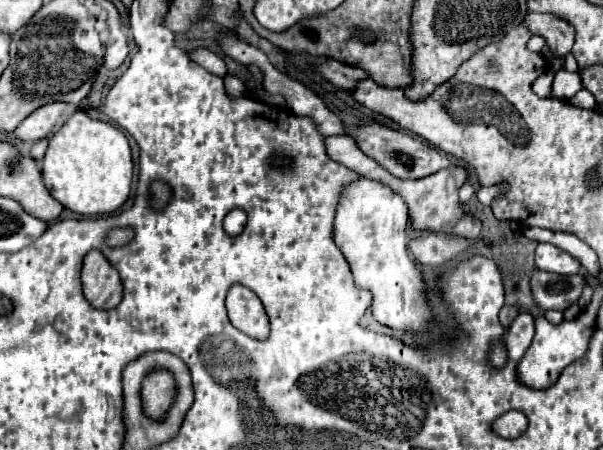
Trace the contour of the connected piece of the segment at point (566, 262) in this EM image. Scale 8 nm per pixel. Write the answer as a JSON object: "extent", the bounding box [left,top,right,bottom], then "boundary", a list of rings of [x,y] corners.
{"extent":[536,244,580,276],"boundary":[[[538,244],[536,248],[536,268],[544,272],[556,272],[564,276],[572,276],[580,272],[580,262],[570,256],[568,252],[562,252],[554,244]]]}

